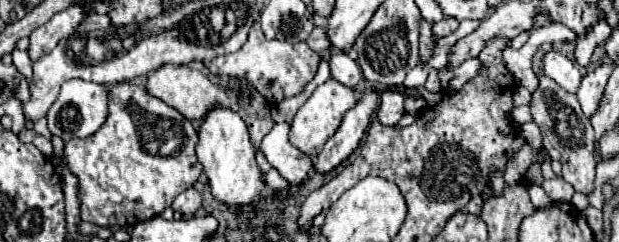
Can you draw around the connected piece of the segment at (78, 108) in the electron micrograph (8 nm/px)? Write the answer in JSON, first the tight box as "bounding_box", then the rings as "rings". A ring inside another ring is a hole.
{"bounding_box":[47,80,109,142],"rings":[[[69,80],[61,86],[61,94],[55,100],[55,104],[47,112],[49,130],[51,134],[57,134],[63,142],[69,138],[87,138],[95,134],[109,114],[109,90],[95,82],[85,80]]]}

